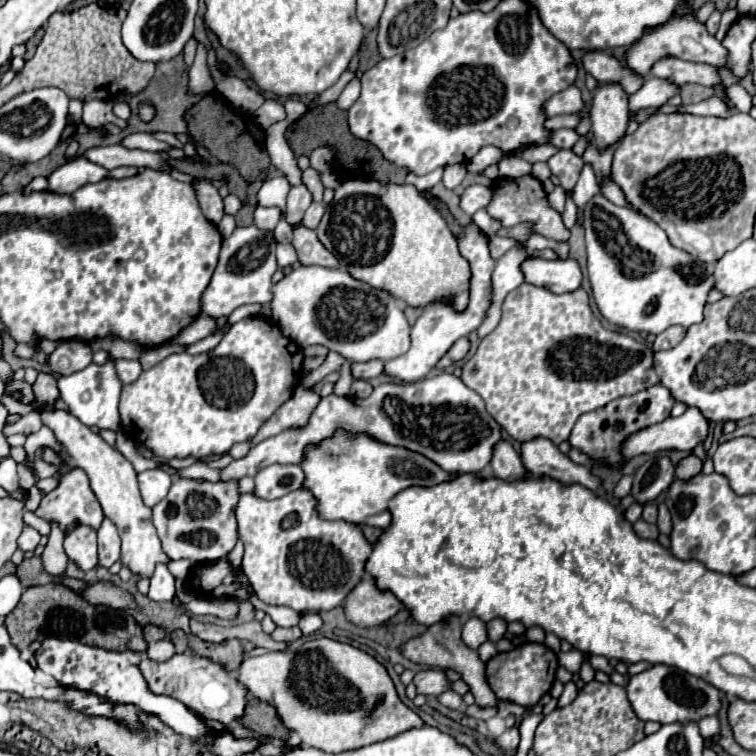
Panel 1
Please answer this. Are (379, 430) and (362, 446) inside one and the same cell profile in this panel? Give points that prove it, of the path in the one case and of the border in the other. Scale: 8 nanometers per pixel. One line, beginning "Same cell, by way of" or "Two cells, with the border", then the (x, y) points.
Two cells, with the border (323, 444), (326, 440), (332, 439), (338, 430), (341, 430), (347, 432), (351, 437), (369, 436), (382, 444), (404, 447), (413, 452)

